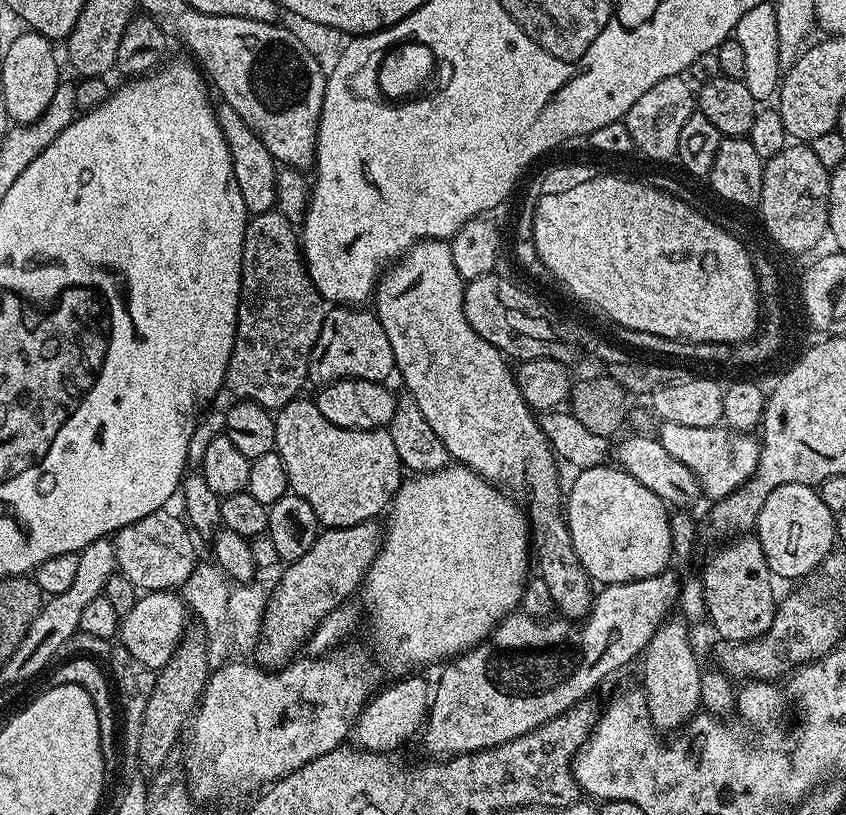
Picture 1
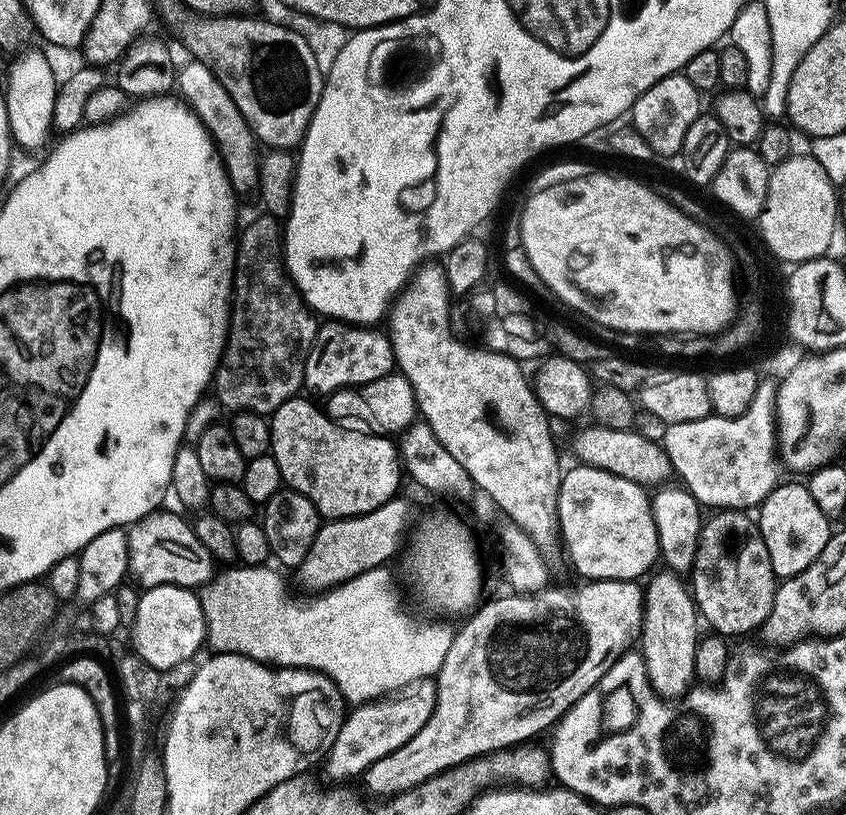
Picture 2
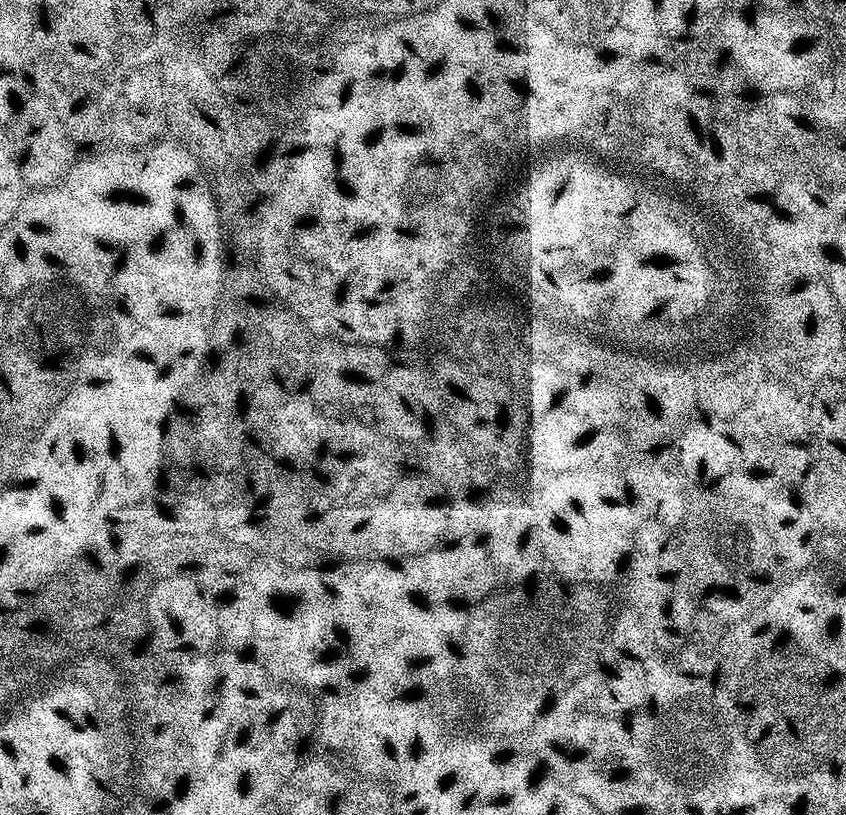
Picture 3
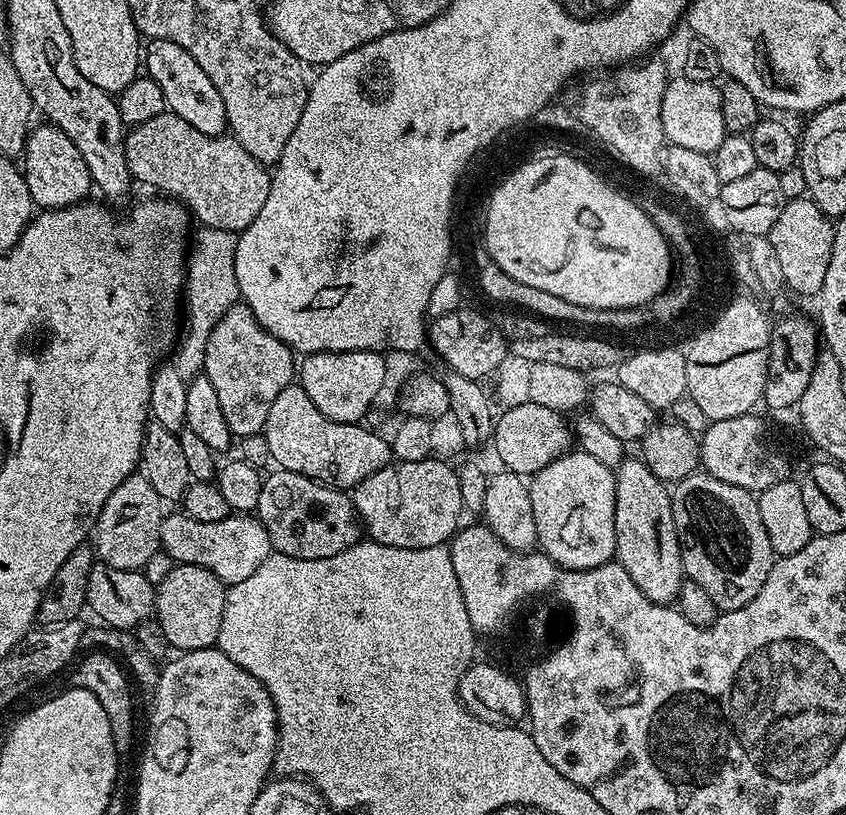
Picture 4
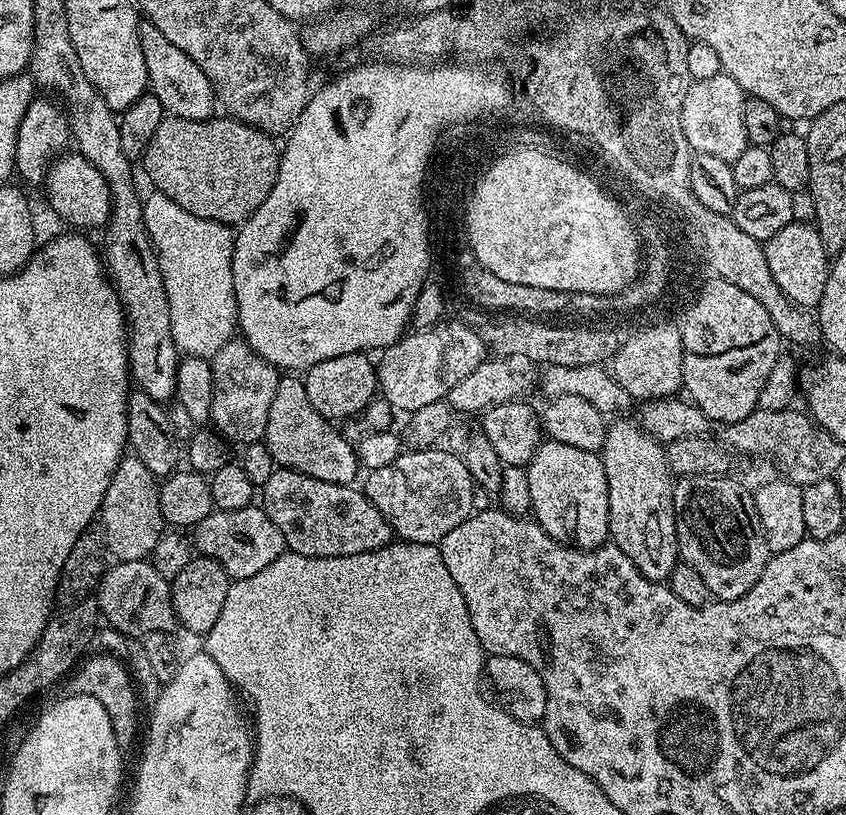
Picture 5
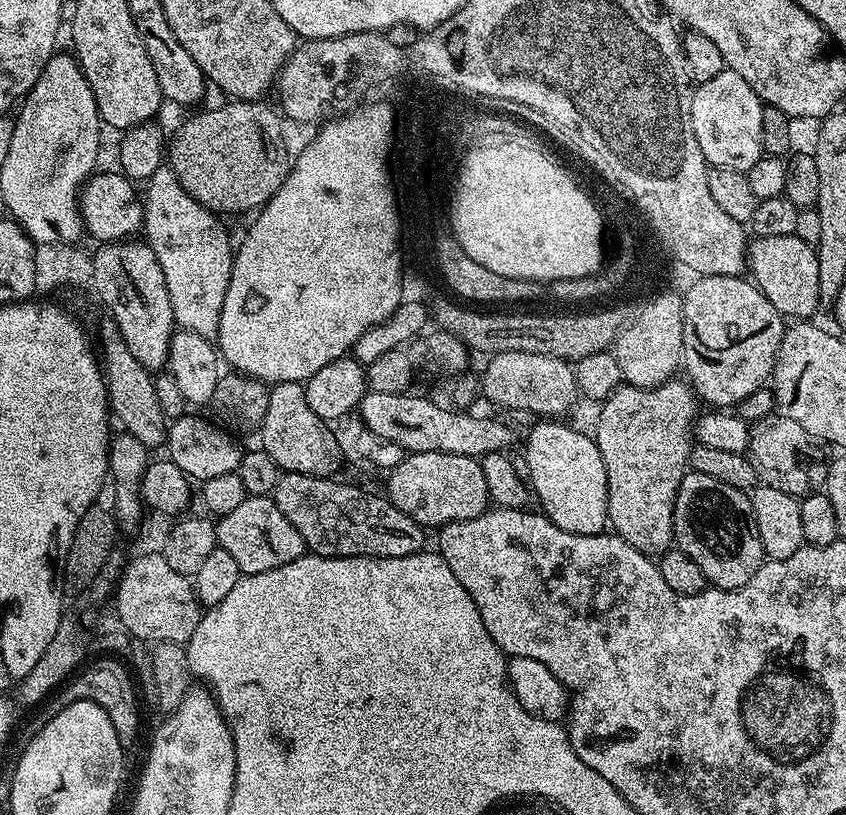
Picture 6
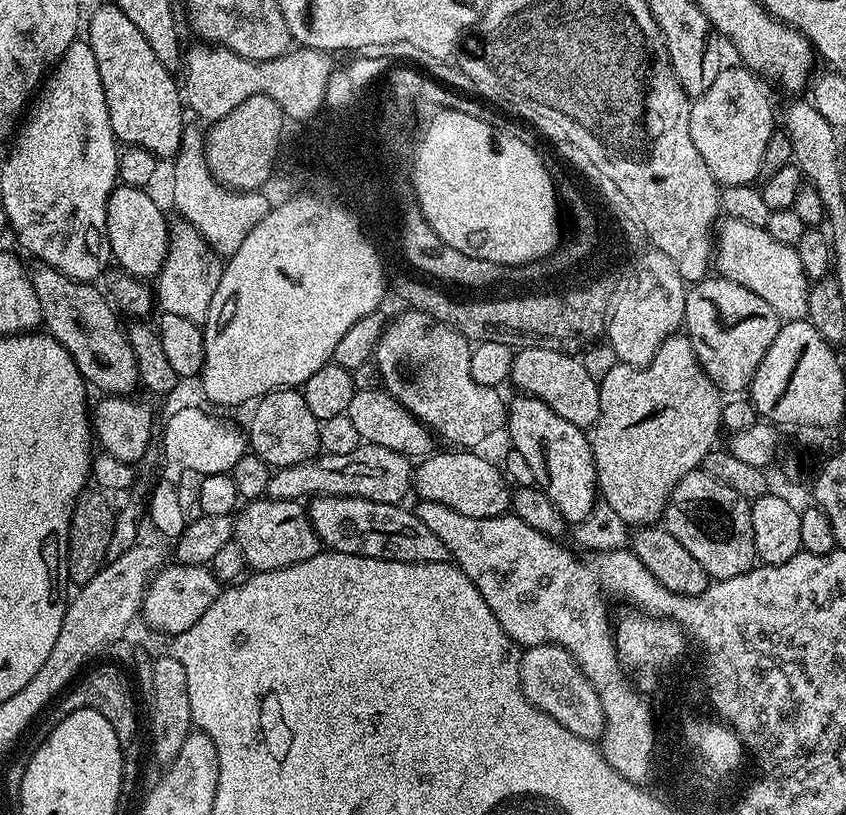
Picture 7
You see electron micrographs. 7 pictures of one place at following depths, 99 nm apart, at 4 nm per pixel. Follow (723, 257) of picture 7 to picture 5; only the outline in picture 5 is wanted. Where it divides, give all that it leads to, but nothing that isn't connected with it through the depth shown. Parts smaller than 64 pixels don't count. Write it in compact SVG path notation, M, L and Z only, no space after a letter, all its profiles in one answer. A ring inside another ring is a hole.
M793 222L786 225L777 236L770 238L764 244L764 253L766 262L770 262L770 272L774 274L774 282L778 282L782 294L786 294L786 298L790 298L798 306L813 310L819 309L830 271L830 254L826 250L826 246L822 244L822 238L815 223Z

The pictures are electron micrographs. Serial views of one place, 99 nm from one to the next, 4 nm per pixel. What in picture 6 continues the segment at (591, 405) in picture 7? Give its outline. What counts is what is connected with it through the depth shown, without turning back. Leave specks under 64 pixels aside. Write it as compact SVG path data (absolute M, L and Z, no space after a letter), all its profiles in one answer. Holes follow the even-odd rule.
M525 351L497 352L487 360L480 388L481 391L483 388L485 398L498 406L506 402L512 410L532 412L542 418L556 418L578 400L575 369L565 360Z

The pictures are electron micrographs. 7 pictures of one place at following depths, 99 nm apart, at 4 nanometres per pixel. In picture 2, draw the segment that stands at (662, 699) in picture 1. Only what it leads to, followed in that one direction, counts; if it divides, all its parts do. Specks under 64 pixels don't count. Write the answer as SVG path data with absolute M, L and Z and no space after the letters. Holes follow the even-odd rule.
M656 570L647 577L644 588L644 624L640 628L639 647L652 689L665 698L679 698L693 687L696 667L694 654L698 643L696 620L698 605L687 583L671 570Z

